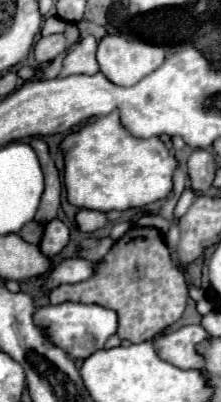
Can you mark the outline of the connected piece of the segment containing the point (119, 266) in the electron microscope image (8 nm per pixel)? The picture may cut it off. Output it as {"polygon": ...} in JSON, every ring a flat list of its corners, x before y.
{"polygon":[[131,226,129,232,117,240,109,254,99,262,93,278,77,284,59,284,49,292,49,300,53,306,77,302,111,308,119,316,117,336,137,344,151,340,183,316,187,304,187,286,183,270,169,260,169,250,159,230]]}

